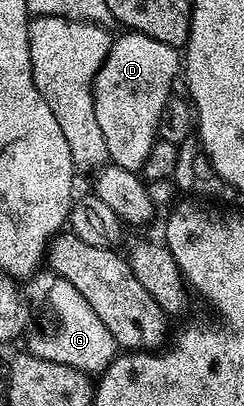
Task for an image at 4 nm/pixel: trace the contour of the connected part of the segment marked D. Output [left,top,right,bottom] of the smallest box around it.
[92,31,182,173]

